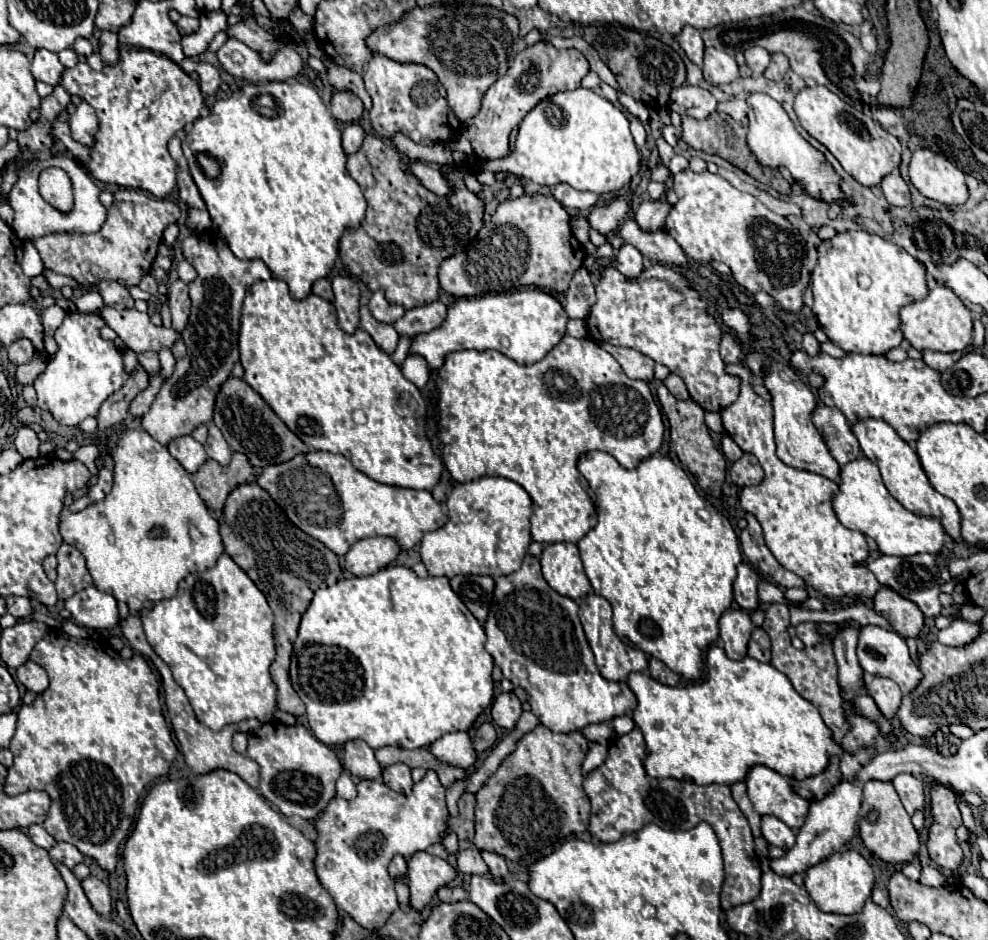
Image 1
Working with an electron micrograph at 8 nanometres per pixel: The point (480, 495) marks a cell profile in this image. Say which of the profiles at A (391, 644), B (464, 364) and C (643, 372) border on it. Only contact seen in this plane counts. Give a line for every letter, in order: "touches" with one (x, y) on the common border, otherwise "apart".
A: touches (439, 576)
B: touches (515, 483)
C: apart

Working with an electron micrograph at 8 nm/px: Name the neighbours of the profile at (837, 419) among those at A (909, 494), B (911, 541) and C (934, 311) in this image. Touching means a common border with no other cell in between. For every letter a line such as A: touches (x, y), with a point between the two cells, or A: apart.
A: touches (856, 438)
B: touches (852, 461)
C: apart

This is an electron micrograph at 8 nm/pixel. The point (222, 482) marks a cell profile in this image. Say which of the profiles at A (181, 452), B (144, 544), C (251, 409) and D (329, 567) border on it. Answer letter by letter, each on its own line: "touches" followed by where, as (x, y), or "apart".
A: touches (200, 465)
B: touches (198, 493)
C: touches (248, 459)
D: touches (225, 502)

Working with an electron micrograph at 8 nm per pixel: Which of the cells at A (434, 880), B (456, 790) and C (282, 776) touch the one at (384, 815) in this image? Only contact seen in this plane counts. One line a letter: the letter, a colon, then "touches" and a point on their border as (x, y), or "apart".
A: touches (418, 851)
B: touches (446, 803)
C: touches (325, 808)

